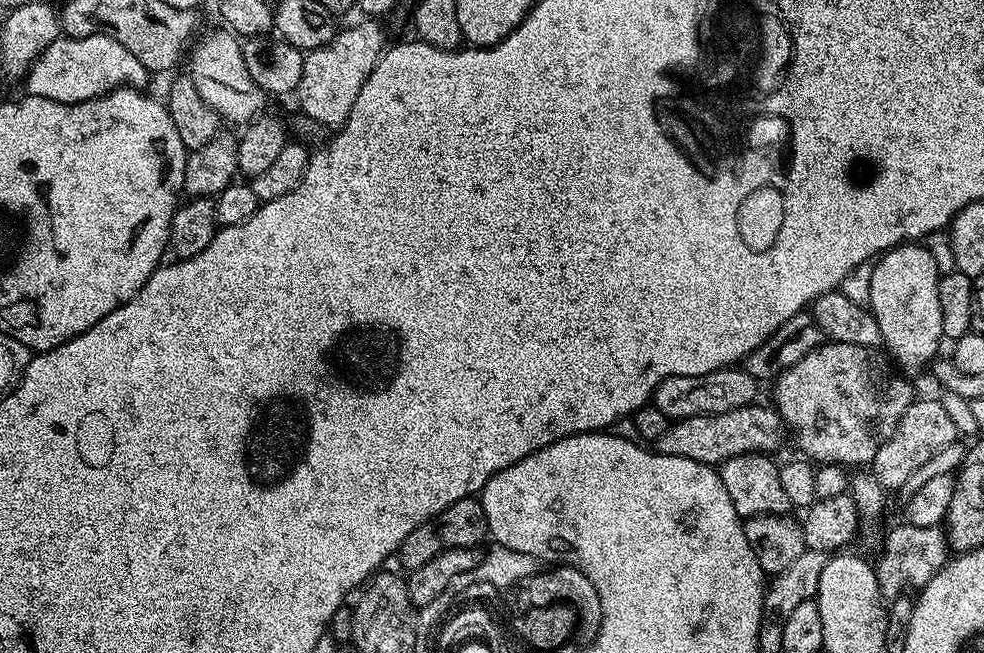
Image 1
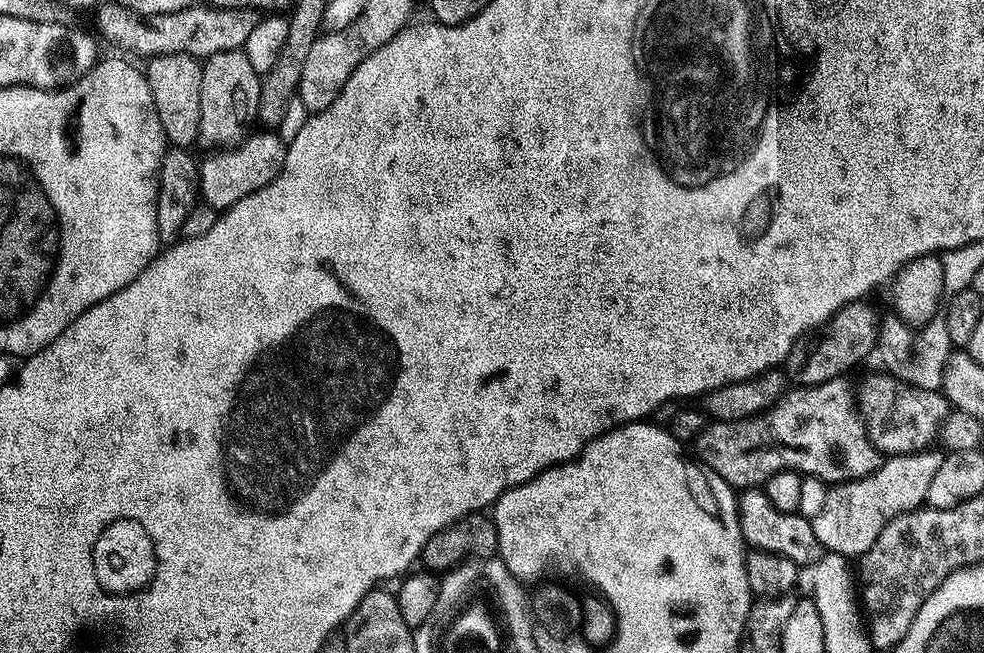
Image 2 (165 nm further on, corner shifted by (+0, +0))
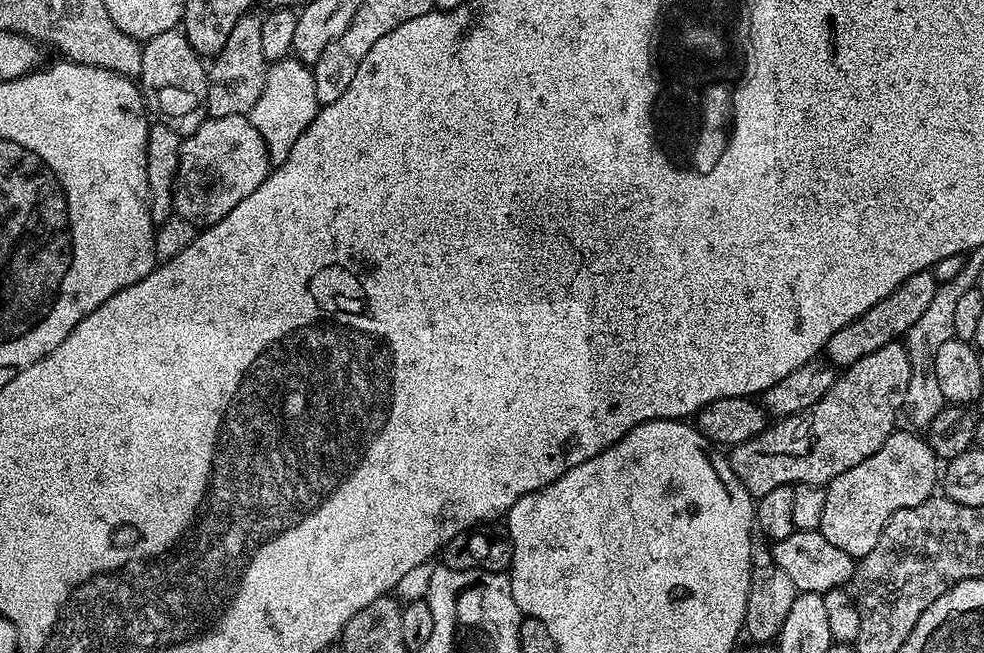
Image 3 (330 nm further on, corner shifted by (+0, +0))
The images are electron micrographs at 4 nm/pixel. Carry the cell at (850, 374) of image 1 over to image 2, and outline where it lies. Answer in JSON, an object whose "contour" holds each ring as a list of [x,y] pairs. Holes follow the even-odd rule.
{"contour":[[[887,371],[868,376],[858,384],[858,411],[868,431],[870,442],[885,457],[908,456],[911,452],[923,452],[931,440],[937,439],[940,425],[948,417],[950,405],[943,391],[922,390],[909,384],[901,384]]]}

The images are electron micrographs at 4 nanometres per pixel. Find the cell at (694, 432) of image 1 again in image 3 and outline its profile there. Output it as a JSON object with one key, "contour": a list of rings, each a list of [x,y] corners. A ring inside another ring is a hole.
{"contour":[[[897,342],[882,346],[882,350],[874,350],[874,354],[866,354],[866,358],[858,358],[858,362],[854,362],[849,368],[843,369],[842,375],[836,379],[834,386],[830,386],[830,390],[821,398],[814,406],[810,406],[805,412],[800,412],[797,416],[785,416],[777,419],[773,426],[765,427],[763,432],[759,432],[754,438],[750,438],[746,442],[735,445],[727,453],[728,462],[731,464],[734,474],[742,482],[742,486],[746,486],[746,490],[754,498],[759,498],[770,494],[770,490],[774,490],[778,486],[798,485],[798,484],[818,484],[827,486],[834,478],[838,478],[838,474],[846,474],[846,470],[858,466],[858,462],[866,462],[866,458],[870,458],[870,454],[874,454],[878,450],[878,446],[882,446],[882,442],[886,442],[886,438],[890,438],[890,434],[897,431],[896,415],[901,415],[902,409],[905,407],[904,399],[906,398],[906,386],[910,382],[910,358],[908,357],[908,349],[903,343]]]}

